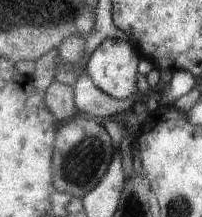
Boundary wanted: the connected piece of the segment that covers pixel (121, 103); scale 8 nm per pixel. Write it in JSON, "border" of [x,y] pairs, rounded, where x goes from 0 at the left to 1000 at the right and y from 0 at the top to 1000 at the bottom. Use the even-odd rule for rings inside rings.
{"border":[[[421,332],[391,346],[366,392],[376,479],[391,521],[485,553],[569,548],[569,530],[629,525],[678,465],[703,452],[579,456],[525,433]]]}

